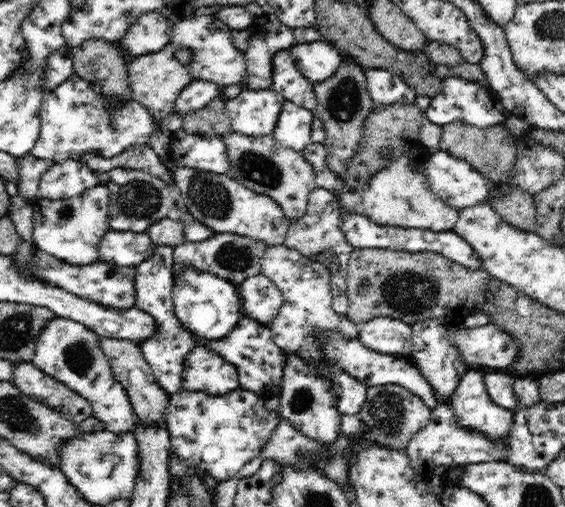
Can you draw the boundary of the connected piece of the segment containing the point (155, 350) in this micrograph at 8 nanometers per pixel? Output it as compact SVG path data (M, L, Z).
M154 246L150 257L135 267L134 287L136 308L149 313L155 319L155 333L150 339L138 343L146 363L150 365L158 384L171 395L182 389L186 357L197 347L195 337L174 314L173 306L173 247Z

